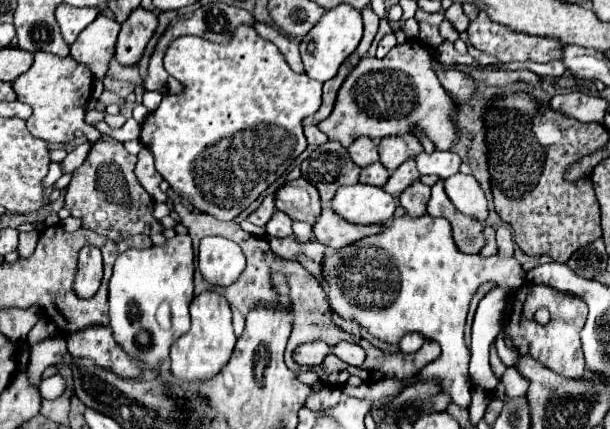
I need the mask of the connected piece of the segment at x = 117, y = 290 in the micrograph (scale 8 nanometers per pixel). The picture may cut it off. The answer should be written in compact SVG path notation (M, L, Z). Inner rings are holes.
M176 234L162 246L144 250L126 250L114 264L110 278L110 328L116 342L130 358L150 366L164 364L168 350L176 338L188 332L188 306L194 298L194 250L190 236ZM140 336L148 336L148 344L140 344Z

